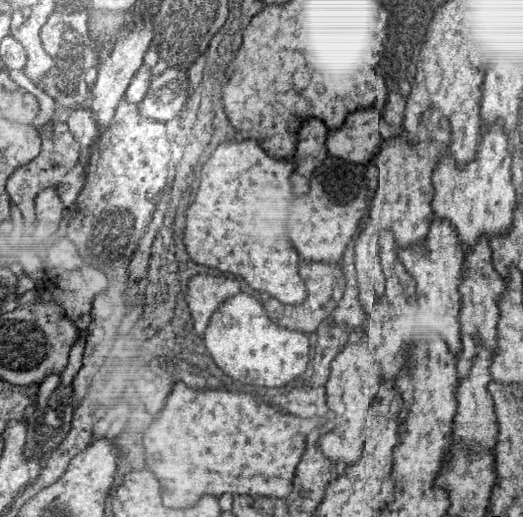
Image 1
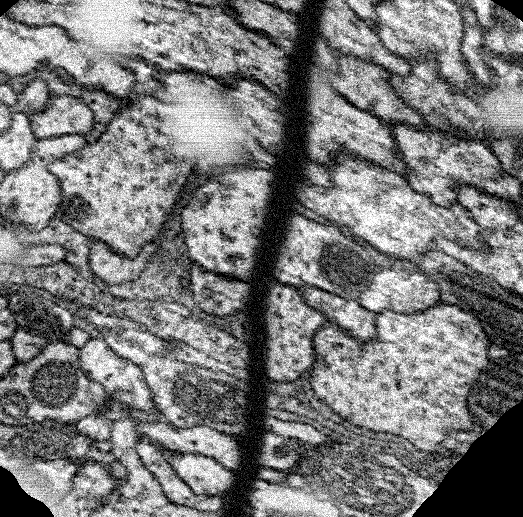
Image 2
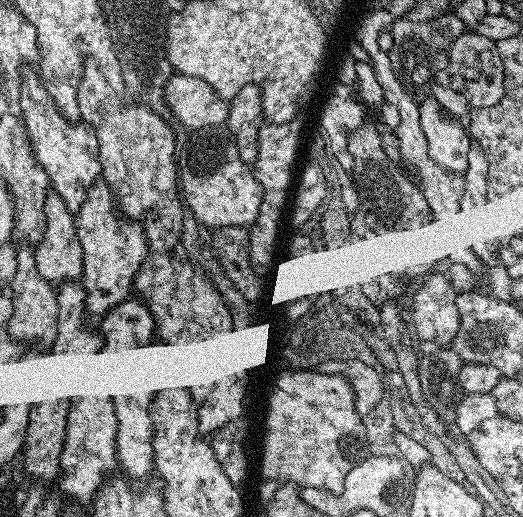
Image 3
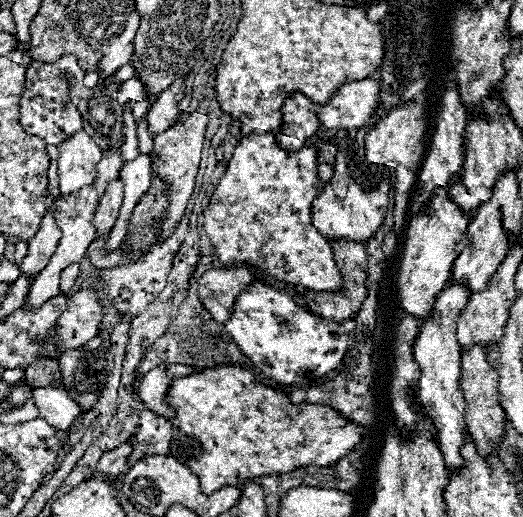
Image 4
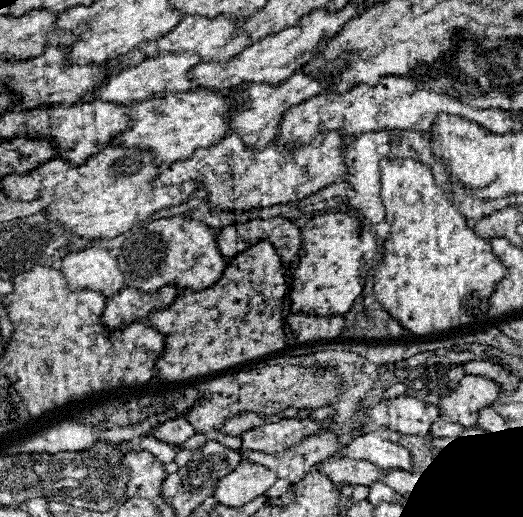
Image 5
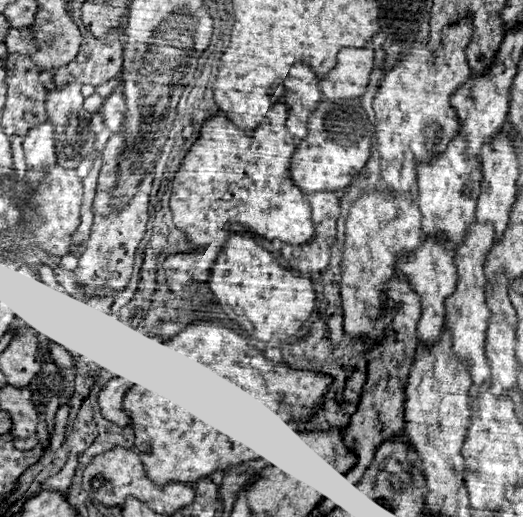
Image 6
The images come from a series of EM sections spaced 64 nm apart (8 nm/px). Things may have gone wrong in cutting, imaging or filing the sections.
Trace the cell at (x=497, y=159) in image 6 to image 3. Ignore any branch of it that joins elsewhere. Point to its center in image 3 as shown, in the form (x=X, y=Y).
(x=58, y=257)

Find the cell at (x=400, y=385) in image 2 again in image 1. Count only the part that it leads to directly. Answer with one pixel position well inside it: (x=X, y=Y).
(x=293, y=67)

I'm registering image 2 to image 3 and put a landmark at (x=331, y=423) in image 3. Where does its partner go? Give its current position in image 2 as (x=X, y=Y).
(x=107, y=213)

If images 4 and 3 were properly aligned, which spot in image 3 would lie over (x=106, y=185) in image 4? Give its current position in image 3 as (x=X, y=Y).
(x=420, y=152)

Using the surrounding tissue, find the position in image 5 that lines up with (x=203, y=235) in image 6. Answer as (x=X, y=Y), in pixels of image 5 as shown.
(x=277, y=337)

